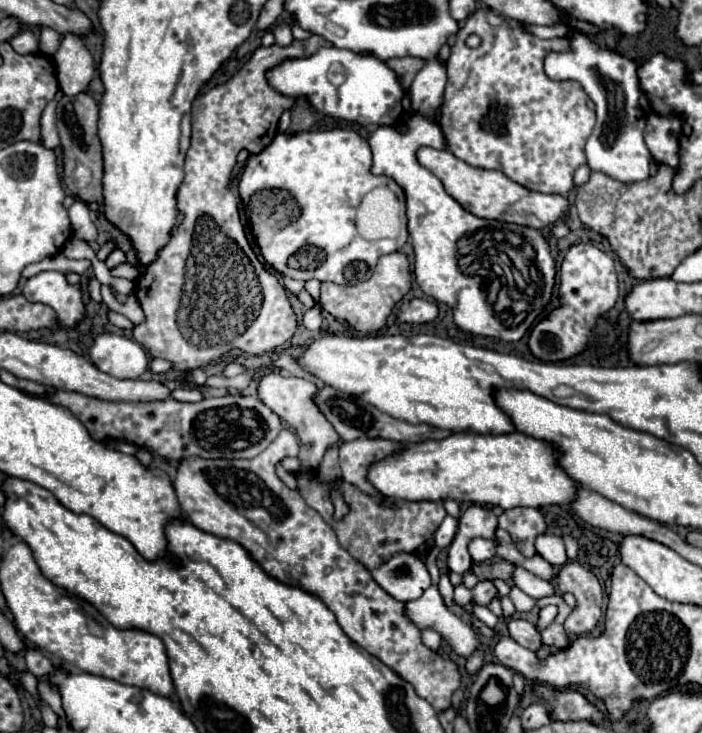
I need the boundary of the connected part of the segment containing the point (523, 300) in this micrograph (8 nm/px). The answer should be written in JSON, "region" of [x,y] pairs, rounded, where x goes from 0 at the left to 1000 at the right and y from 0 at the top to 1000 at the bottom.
{"region":[[[588,158],[580,166],[577,183],[566,180],[563,175],[546,172],[526,186],[526,196],[531,205],[528,235],[563,243],[563,248],[568,248],[568,254],[574,254],[577,259],[583,325],[591,341],[591,382],[597,393],[623,412],[637,415],[645,423],[648,442],[662,453],[719,467],[739,467],[742,461],[748,461],[785,415],[785,401],[791,390],[791,355],[782,344],[782,333],[774,317],[751,308],[682,297],[665,289],[645,267],[637,265],[628,246],[594,221],[597,202],[631,199],[631,180],[625,177],[625,169]]]}

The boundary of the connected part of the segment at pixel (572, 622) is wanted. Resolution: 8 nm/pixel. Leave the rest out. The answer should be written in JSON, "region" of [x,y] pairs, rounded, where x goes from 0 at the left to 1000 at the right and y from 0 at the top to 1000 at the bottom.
{"region":[[[808,767],[791,786],[799,808],[813,808],[822,827],[805,846],[805,862],[811,870],[842,865],[850,857],[859,829],[859,802],[850,786],[825,767]]]}

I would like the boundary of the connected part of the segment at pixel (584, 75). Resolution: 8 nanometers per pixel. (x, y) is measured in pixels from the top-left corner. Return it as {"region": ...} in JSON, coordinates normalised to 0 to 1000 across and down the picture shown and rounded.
{"region":[[[813,49],[813,71],[782,71],[776,79],[776,101],[791,111],[822,109],[848,139],[850,169],[833,196],[833,213],[842,232],[859,235],[885,248],[907,248],[925,243],[927,210],[916,194],[919,153],[910,145],[913,117],[907,87],[885,74],[850,65],[836,49]]]}

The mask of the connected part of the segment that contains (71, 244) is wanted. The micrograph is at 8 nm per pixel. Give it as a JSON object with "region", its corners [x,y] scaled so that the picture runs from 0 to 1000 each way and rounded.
{"region":[[[98,325],[93,333],[90,333],[90,341],[87,341],[95,352],[124,352],[124,355],[135,355],[135,344],[132,338],[115,327],[115,325]]]}

